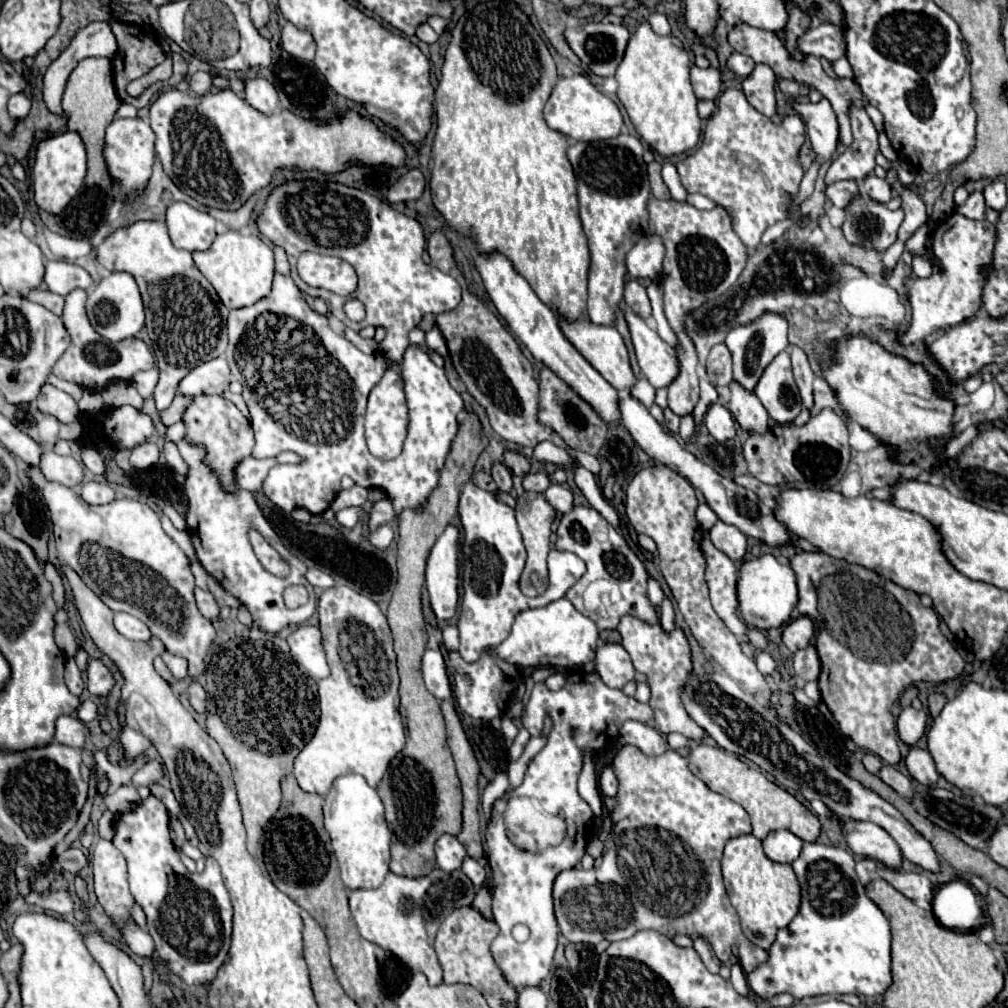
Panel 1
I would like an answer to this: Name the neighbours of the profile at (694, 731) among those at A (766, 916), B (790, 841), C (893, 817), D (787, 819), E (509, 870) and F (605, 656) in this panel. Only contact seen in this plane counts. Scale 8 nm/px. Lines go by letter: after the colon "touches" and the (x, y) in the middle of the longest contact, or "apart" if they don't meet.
A: apart
B: apart
C: touches (688, 712)
D: touches (698, 742)
E: touches (652, 711)
F: touches (630, 658)

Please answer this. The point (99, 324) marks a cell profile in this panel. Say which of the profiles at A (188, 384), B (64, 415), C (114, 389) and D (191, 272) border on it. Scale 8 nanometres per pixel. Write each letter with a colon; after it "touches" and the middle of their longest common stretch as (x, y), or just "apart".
A: apart
B: apart
C: apart
D: touches (138, 289)

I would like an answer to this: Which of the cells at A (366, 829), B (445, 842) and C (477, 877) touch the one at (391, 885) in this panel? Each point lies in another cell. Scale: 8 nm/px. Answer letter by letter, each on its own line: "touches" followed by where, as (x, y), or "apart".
A: touches (373, 887)
B: touches (447, 871)
C: touches (469, 879)

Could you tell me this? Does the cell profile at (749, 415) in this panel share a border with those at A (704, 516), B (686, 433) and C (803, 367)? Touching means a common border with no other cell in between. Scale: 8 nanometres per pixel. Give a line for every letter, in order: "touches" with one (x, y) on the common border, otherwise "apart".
A: apart
B: apart
C: apart

